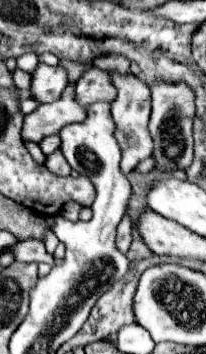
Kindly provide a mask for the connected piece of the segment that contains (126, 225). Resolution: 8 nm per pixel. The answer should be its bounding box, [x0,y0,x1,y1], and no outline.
[117,214,135,254]

